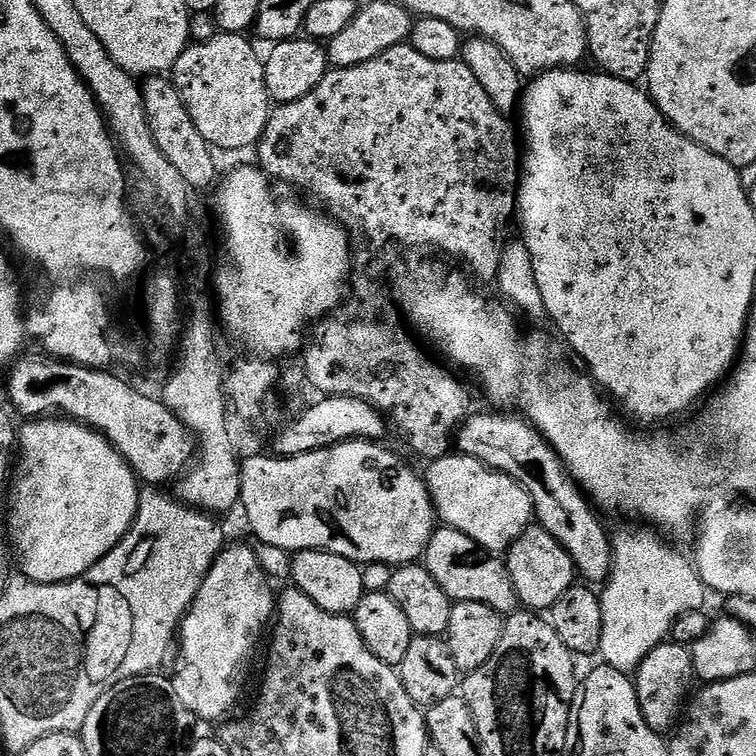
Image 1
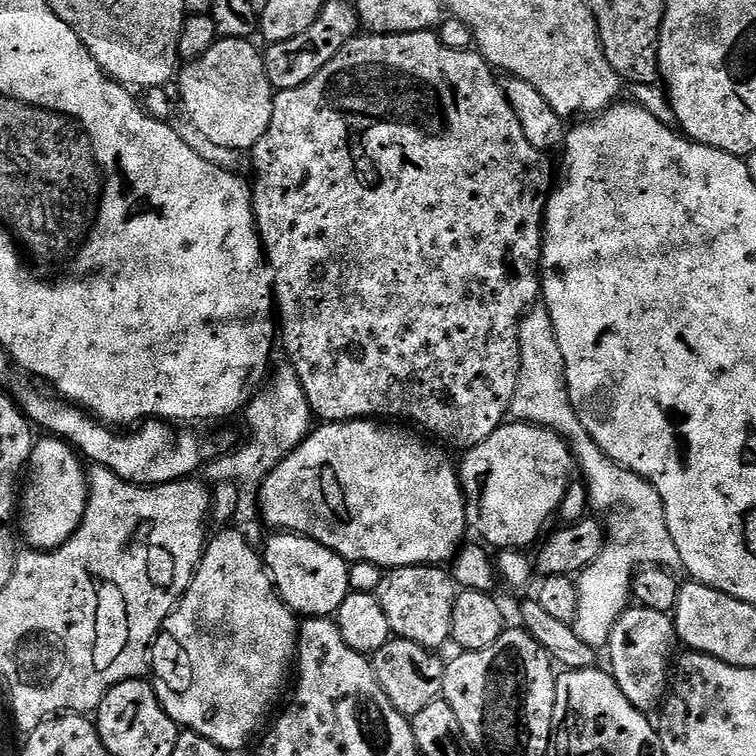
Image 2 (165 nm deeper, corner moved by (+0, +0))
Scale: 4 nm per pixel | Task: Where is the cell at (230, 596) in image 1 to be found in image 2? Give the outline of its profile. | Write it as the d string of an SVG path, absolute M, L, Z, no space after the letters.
M220 530L216 537L207 541L204 554L200 558L200 565L196 568L196 573L192 575L190 586L185 590L180 598L180 603L172 609L170 615L164 619L162 629L163 635L169 636L168 644L172 648L153 647L150 653L150 668L156 676L169 688L172 693L169 694L168 700L163 701L166 714L170 714L170 718L176 721L181 729L189 732L197 732L206 738L210 738L210 742L217 744L219 748L223 748L225 753L232 754L239 748L244 748L248 744L248 739L259 733L265 727L264 719L268 715L273 715L272 707L280 700L280 695L284 692L284 687L288 684L288 675L293 675L294 665L298 660L298 645L300 643L300 629L298 627L297 613L293 612L283 600L280 599L279 592L276 591L276 585L273 584L271 576L268 575L268 569L264 567L264 562L259 551L252 549L252 544L240 532L228 532L232 530Z

